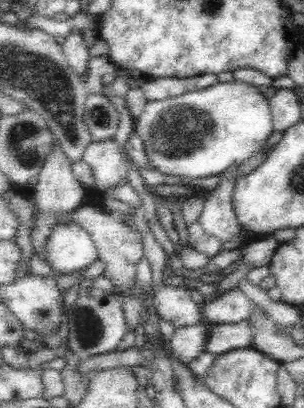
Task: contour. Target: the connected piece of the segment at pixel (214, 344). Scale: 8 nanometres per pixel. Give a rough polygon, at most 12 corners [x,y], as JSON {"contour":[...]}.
{"contour":[[244,321],[213,324],[207,350],[250,347]]}

